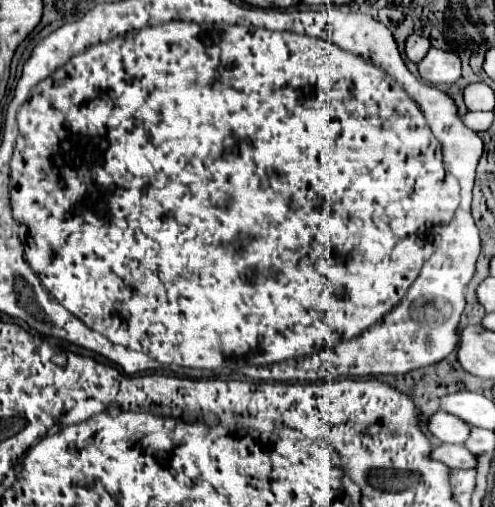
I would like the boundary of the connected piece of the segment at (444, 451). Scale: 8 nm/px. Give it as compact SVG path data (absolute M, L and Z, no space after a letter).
M439 445L433 449L431 457L453 469L475 469L477 467L477 455L473 455L465 445Z

